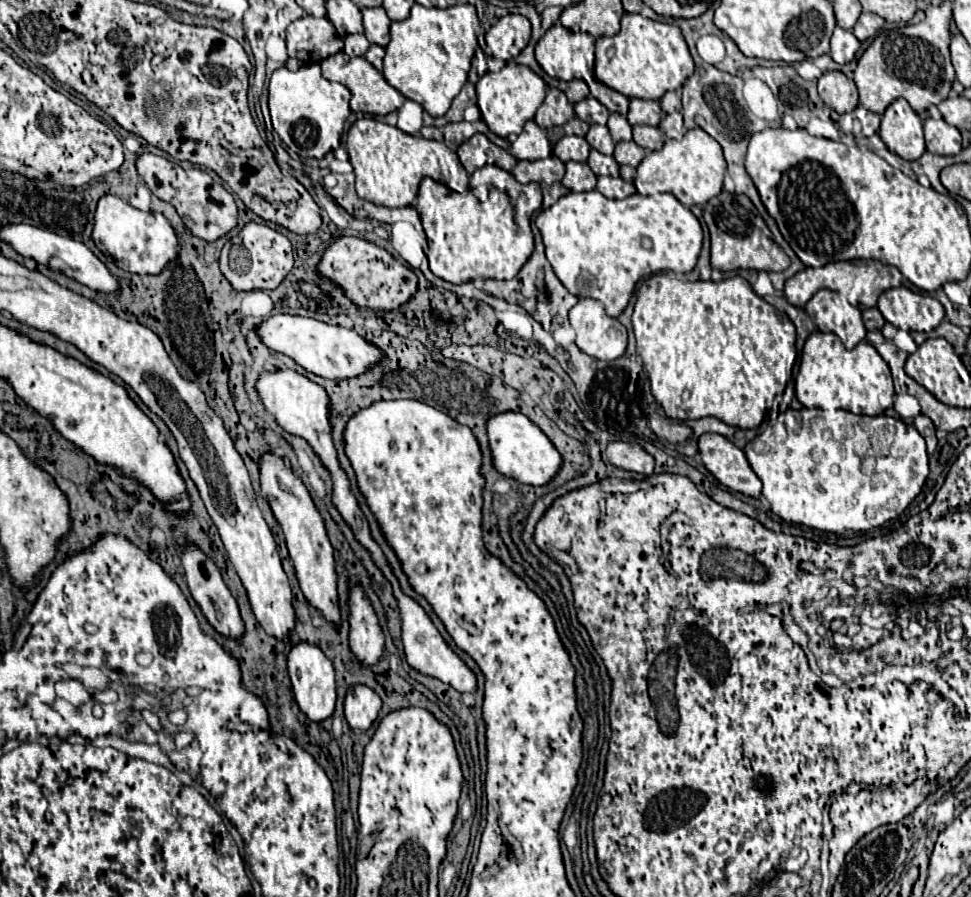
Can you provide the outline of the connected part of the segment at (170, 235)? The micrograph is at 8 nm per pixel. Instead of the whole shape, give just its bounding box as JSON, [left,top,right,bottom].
[93,195,181,275]

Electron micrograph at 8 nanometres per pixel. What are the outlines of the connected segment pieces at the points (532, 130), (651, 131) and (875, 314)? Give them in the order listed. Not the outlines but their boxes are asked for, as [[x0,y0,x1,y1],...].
[[509,121,551,161],[633,125,665,151],[863,307,885,331]]

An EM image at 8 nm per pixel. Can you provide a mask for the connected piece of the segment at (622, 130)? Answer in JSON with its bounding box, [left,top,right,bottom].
[607,113,631,143]

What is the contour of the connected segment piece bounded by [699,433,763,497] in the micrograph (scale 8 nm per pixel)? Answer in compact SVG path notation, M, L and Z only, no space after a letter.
M705 433L699 437L699 453L705 467L721 485L739 491L747 497L761 497L761 479L751 469L747 455L735 443L719 433Z

